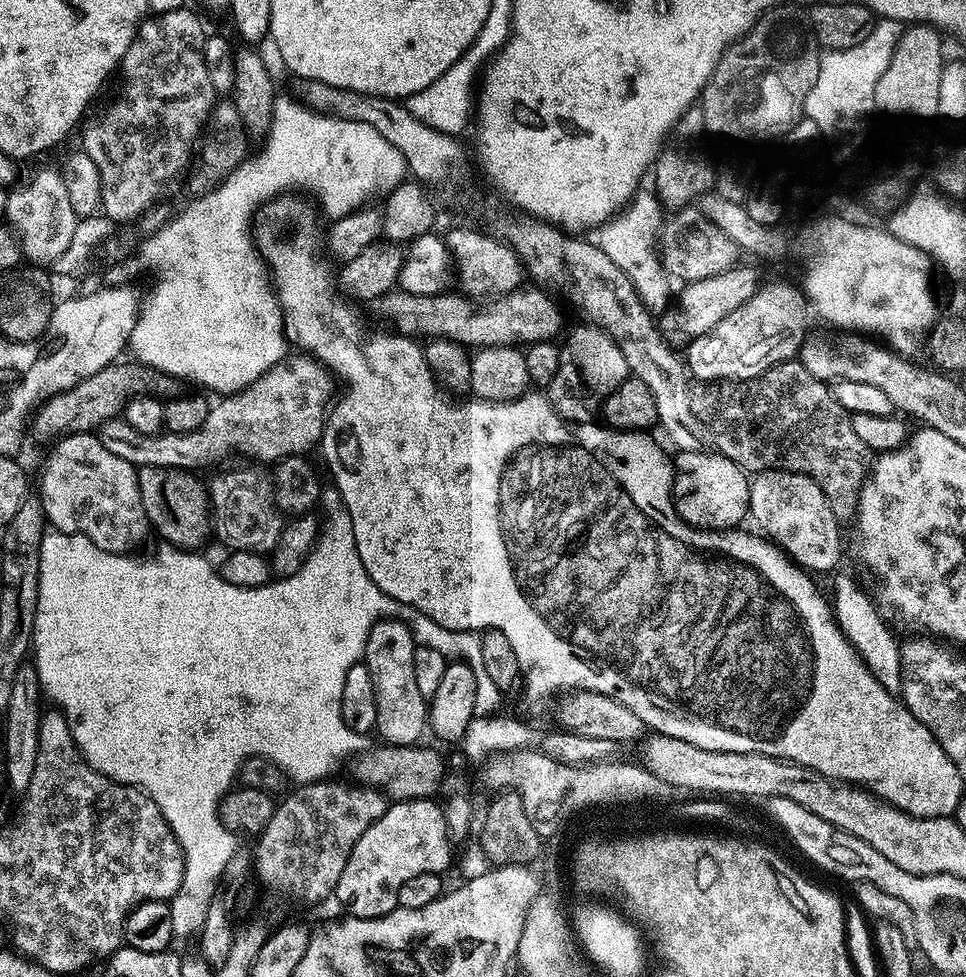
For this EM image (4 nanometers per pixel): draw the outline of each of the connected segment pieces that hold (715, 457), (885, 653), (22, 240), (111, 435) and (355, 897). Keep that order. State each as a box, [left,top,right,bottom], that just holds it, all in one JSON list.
[[672,452,749,530],[832,572,901,691],[7,167,78,266],[98,354,333,470],[334,799,454,918]]

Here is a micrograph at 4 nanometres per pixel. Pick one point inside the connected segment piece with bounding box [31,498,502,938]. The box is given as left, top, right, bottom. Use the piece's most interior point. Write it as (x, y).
(169, 678)

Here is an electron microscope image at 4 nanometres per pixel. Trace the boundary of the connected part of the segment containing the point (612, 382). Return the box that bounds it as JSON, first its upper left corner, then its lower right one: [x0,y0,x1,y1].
[546,326,630,424]

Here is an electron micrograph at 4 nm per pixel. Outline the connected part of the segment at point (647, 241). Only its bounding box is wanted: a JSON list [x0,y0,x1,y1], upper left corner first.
[590,190,674,314]

